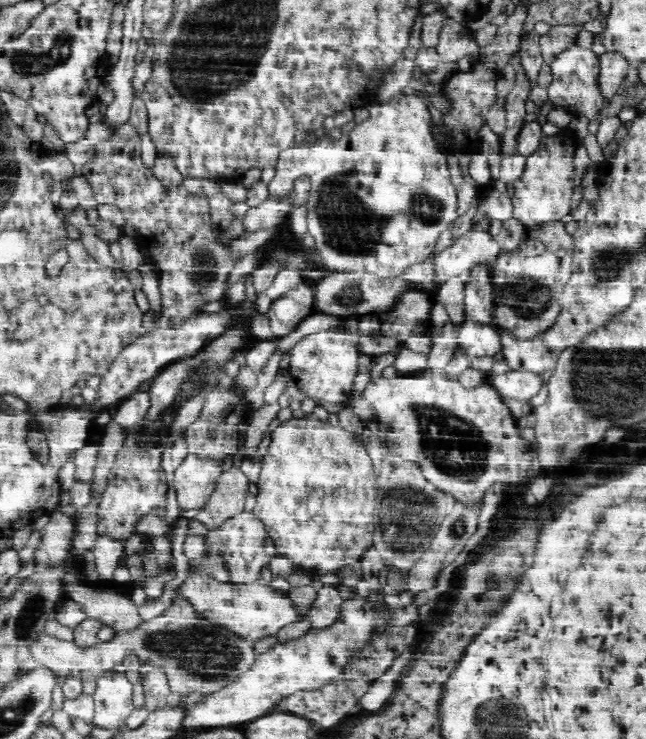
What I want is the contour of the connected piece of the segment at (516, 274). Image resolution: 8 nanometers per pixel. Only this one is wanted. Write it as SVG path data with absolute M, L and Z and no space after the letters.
M554 221L548 222L538 228L527 229L524 239L521 241L518 250L510 254L499 254L498 260L490 265L492 271L492 282L494 283L495 304L510 306L516 316L526 318L526 320L538 320L540 326L536 338L542 338L544 334L544 318L558 318L562 310L563 291L566 290L567 282L570 282L572 276L572 258L574 256L574 235L568 232L566 222Z

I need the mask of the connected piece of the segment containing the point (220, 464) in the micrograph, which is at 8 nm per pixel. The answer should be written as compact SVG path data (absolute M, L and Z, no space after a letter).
M189 453L178 466L176 474L170 474L171 482L178 488L176 490L178 502L182 503L186 510L208 503L224 470L226 470L224 460Z

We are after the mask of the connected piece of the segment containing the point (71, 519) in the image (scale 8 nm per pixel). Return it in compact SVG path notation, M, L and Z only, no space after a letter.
M57 507L50 514L48 524L41 530L42 544L35 554L36 562L40 566L53 565L61 561L74 538L76 524L75 516L64 512L62 507Z

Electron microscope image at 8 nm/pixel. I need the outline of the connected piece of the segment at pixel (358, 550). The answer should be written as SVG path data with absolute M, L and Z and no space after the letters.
M306 414L276 426L271 432L268 452L260 459L253 513L265 524L278 555L290 558L296 566L316 566L333 571L337 571L338 562L354 562L362 556L373 542L378 478L361 435L350 432L340 424L334 426L329 421L324 422L316 414Z

